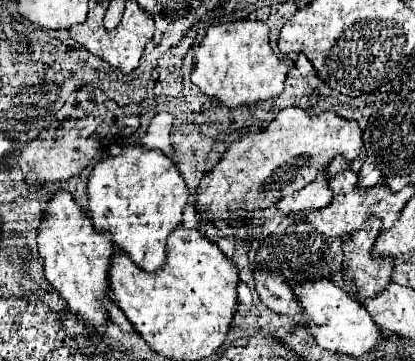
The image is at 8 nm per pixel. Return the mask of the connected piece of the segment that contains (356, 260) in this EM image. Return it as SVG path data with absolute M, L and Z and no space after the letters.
M371 217L367 227L361 227L359 231L343 237L343 289L349 295L365 297L375 295L383 291L391 281L391 259L371 259L371 245L375 245L375 239L381 231L381 221L377 217Z

